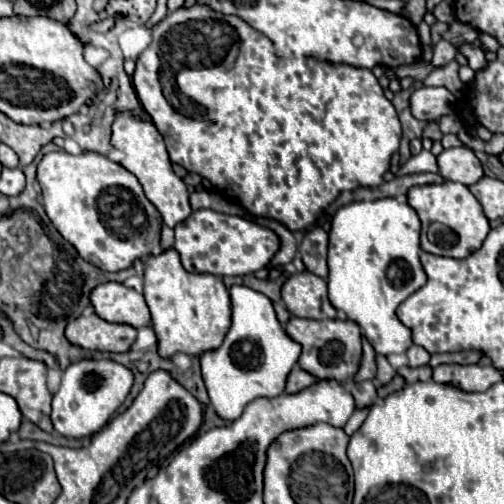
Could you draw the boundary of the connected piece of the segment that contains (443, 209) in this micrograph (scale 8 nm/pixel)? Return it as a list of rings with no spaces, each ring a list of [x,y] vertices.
[[[447,180],[443,184],[415,186],[409,190],[407,200],[421,220],[421,248],[429,254],[467,258],[481,248],[483,240],[489,234],[489,220],[465,184]]]

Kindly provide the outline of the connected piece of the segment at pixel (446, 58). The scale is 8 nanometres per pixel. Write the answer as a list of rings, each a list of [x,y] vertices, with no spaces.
[[[441,40],[441,42],[435,46],[435,52],[433,52],[431,62],[433,62],[435,66],[445,66],[445,64],[449,64],[451,60],[455,60],[455,54],[457,54],[455,46],[453,46],[451,42],[447,42],[447,40]]]

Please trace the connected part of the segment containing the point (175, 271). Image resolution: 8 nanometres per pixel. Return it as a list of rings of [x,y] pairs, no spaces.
[[[173,248],[147,260],[143,296],[151,312],[151,326],[157,334],[157,350],[163,358],[171,358],[177,352],[201,356],[223,344],[231,326],[231,300],[225,284],[213,274],[187,272]]]

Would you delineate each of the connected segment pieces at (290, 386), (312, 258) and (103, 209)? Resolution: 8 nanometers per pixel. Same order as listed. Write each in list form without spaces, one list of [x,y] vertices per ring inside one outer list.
[[[293,366],[293,370],[289,372],[289,378],[287,378],[287,386],[285,386],[285,392],[301,392],[303,388],[311,386],[315,382],[315,378],[301,370],[299,366]]]
[[[315,226],[303,236],[301,246],[299,246],[303,264],[307,266],[309,272],[315,272],[319,278],[328,276],[328,244],[328,233],[321,226]]]
[[[59,150],[49,152],[41,158],[41,162],[37,164],[37,180],[41,184],[45,214],[49,216],[51,224],[59,230],[59,234],[79,252],[79,256],[83,256],[83,260],[95,264],[105,272],[119,272],[131,268],[135,260],[161,252],[161,214],[147,200],[137,178],[131,172],[127,172],[121,164],[115,164],[107,156],[101,156],[97,152],[73,156]]]

